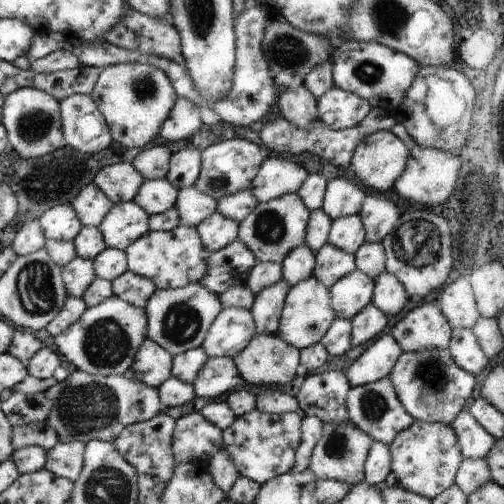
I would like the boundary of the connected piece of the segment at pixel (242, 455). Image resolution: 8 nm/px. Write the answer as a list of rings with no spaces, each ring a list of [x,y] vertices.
[[[256,408],[248,415],[234,420],[234,426],[225,431],[225,446],[222,450],[226,450],[232,456],[240,477],[249,477],[250,480],[263,485],[269,480],[276,479],[278,474],[288,473],[288,470],[294,466],[294,452],[297,452],[296,448],[300,448],[300,444],[300,416],[298,414],[271,415],[260,412]]]

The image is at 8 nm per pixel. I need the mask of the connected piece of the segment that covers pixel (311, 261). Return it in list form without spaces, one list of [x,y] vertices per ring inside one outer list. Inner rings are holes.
[[[306,243],[301,244],[300,247],[290,253],[288,258],[283,260],[283,279],[289,281],[291,287],[304,283],[313,275],[316,264],[316,253],[313,249],[308,248]]]

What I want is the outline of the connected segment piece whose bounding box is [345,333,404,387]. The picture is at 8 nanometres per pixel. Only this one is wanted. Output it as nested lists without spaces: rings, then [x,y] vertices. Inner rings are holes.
[[[391,333],[379,336],[346,370],[350,386],[362,386],[388,378],[402,354],[404,350]]]

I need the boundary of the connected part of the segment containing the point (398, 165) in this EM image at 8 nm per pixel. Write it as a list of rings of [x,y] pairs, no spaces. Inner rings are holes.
[[[378,131],[368,134],[362,142],[358,143],[351,160],[351,168],[354,169],[364,186],[384,194],[394,188],[397,180],[409,166],[410,159],[411,153],[400,138],[396,137],[392,131]]]

